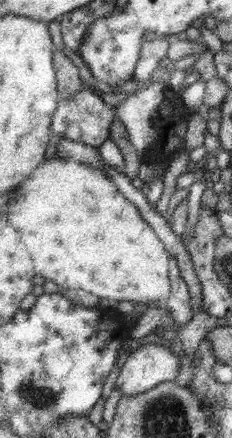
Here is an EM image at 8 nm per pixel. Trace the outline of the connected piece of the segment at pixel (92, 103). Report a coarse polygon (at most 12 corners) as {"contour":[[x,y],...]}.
{"contour":[[88,88],[60,96],[52,132],[99,147],[115,109]]}

